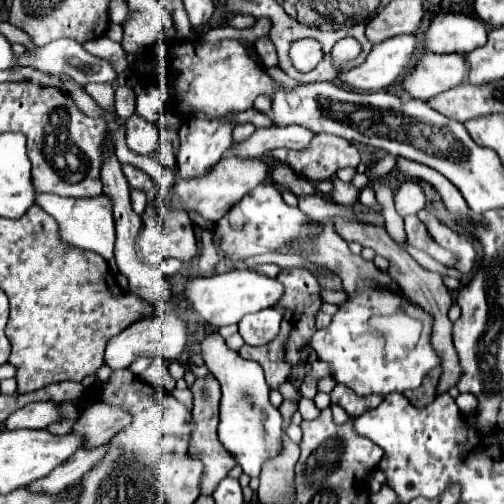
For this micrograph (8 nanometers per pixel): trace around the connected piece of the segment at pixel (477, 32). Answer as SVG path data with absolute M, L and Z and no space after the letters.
M446 13L436 15L426 31L426 51L432 53L470 53L486 45L486 27L480 19Z

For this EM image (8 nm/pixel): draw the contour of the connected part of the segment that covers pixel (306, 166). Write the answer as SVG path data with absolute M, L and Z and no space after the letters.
M320 133L314 137L308 149L274 149L268 153L270 159L290 165L298 175L310 181L332 179L342 167L358 167L360 151L356 145L348 143L342 137Z

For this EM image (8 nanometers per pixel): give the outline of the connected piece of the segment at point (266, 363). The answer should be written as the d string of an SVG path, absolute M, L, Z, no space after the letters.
M282 323L282 331L280 335L262 347L250 347L246 345L244 349L240 349L240 355L244 359L254 359L256 363L262 365L264 373L266 373L266 383L270 389L276 389L282 381L288 379L290 367L284 363L284 343L288 339L288 333L292 331L292 323Z

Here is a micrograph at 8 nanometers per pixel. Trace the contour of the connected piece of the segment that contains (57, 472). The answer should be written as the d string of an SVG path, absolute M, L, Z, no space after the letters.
M104 443L100 447L90 447L90 449L78 449L66 463L56 467L48 477L30 483L28 485L30 491L58 493L58 491L78 483L78 479L82 479L82 475L86 475L86 471L90 471L90 467L98 465L98 459L102 459L102 455L106 455L106 447L110 447L110 443Z

